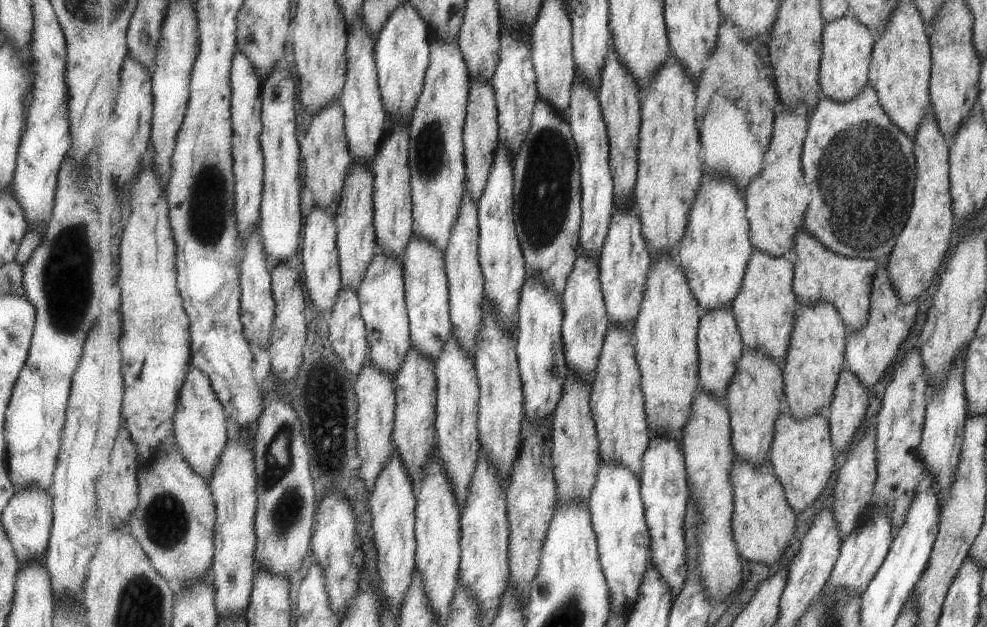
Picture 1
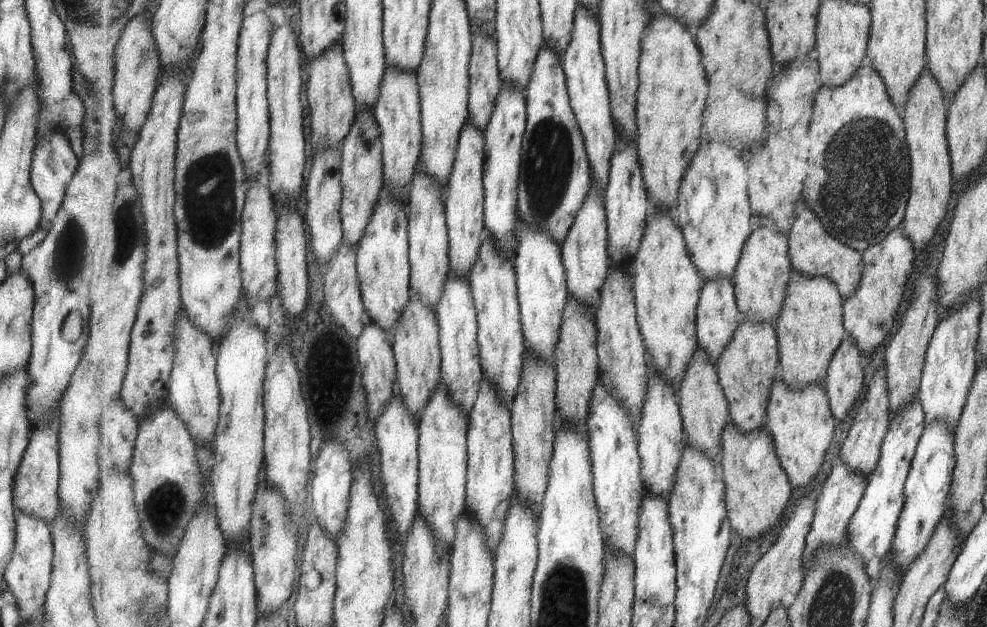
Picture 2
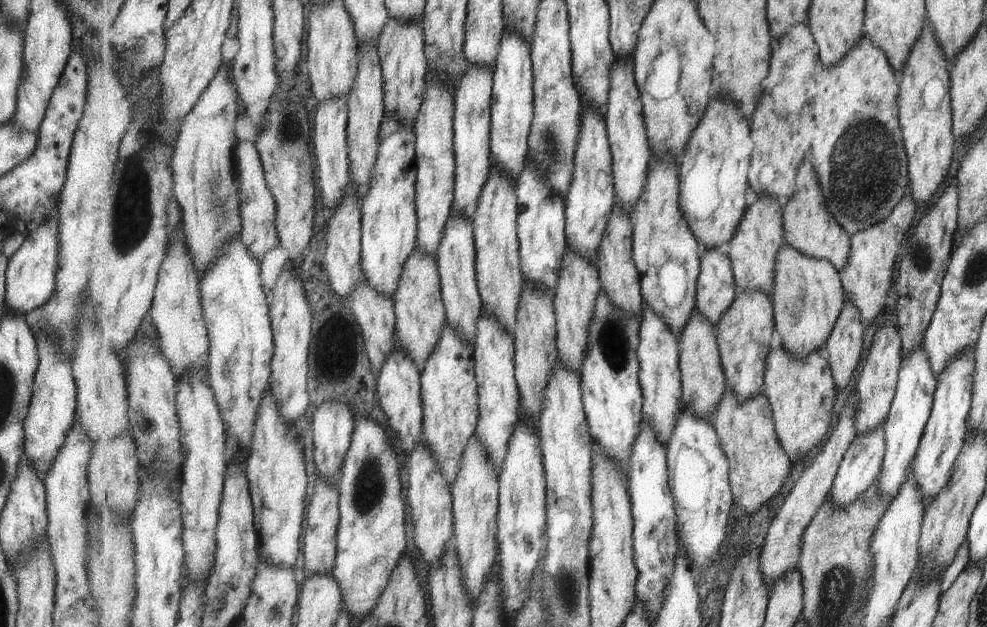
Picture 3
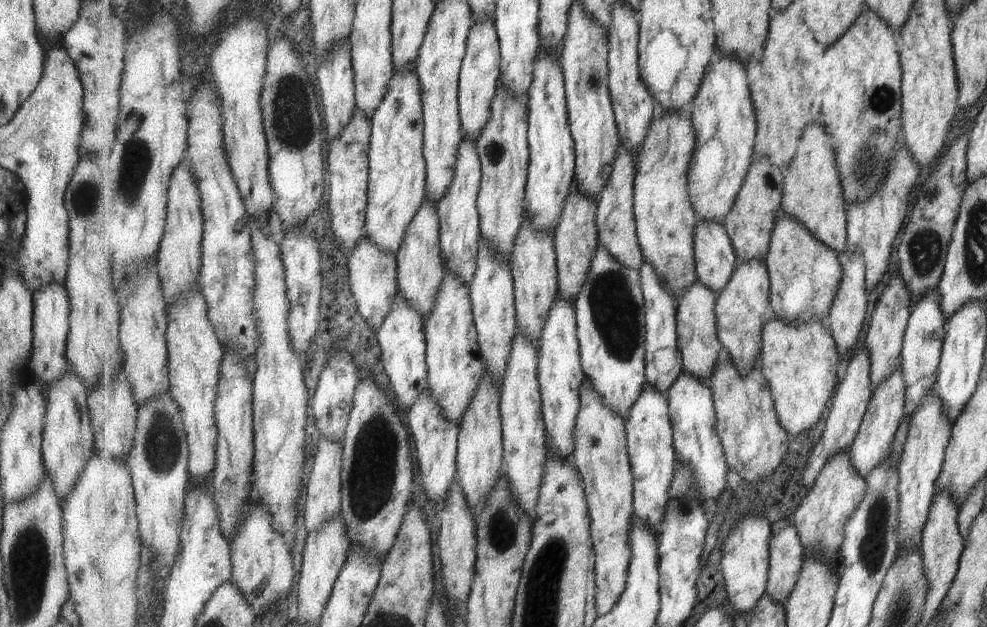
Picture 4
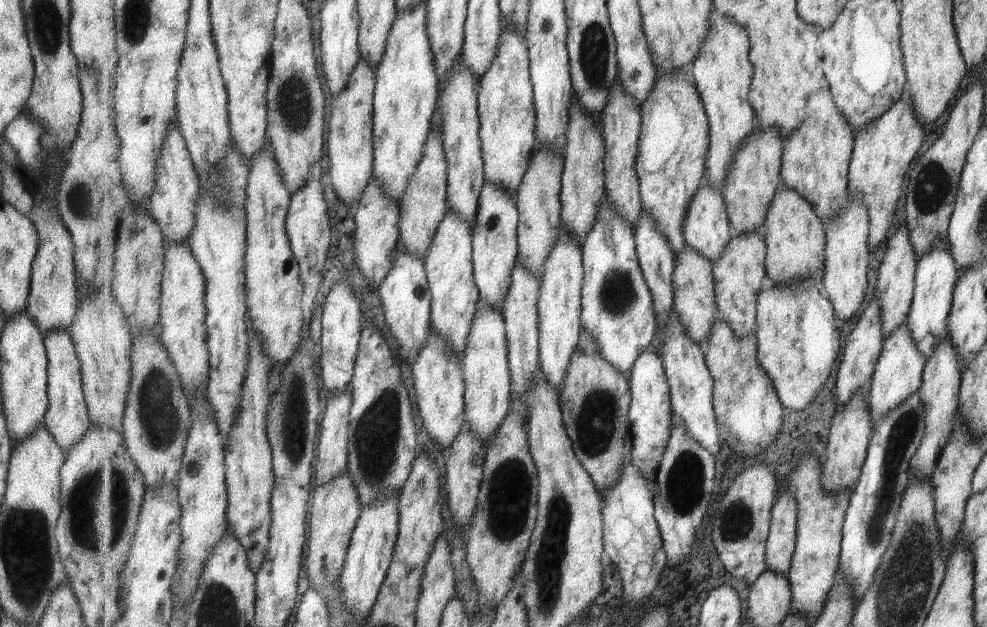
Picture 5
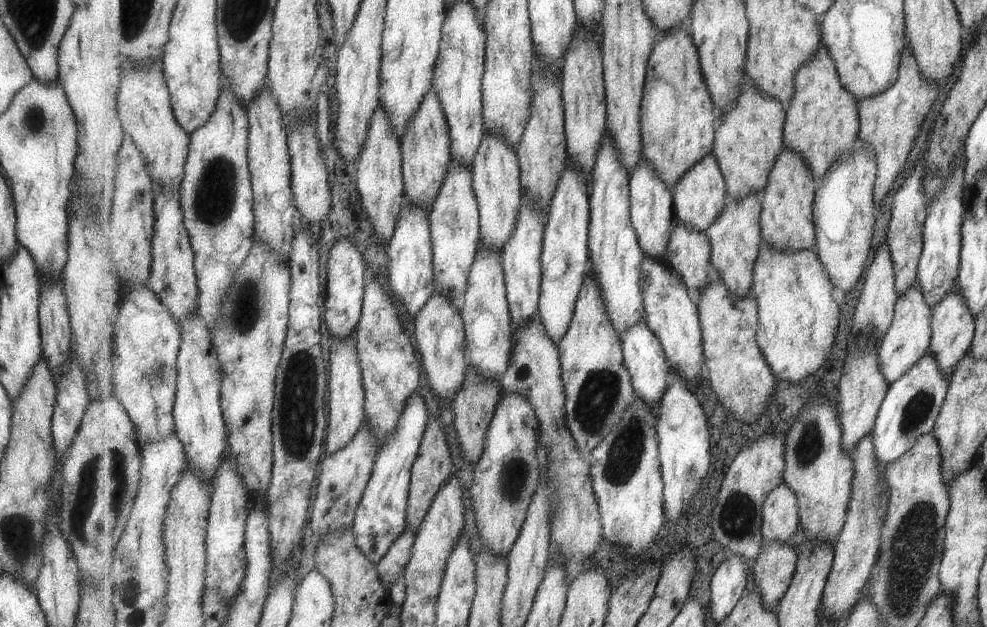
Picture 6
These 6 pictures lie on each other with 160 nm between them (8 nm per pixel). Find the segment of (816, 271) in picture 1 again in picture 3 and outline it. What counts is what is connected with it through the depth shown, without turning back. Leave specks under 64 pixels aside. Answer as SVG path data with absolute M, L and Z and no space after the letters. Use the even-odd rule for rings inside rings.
M808 158L798 170L797 184L798 191L784 212L786 242L805 256L831 261L841 273L850 262L851 236L829 212L818 181L818 174L814 166L808 162Z

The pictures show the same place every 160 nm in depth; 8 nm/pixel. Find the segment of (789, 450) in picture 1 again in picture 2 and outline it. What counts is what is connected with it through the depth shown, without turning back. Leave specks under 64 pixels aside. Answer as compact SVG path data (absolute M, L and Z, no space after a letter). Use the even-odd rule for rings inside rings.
M778 376L770 394L766 427L774 438L778 457L793 489L804 488L815 480L825 464L825 454L833 442L837 420L832 413L824 384L814 384L804 391L791 390Z

